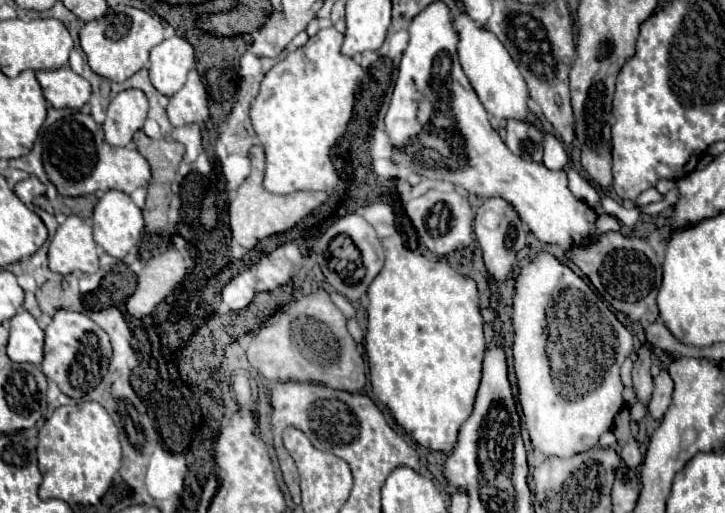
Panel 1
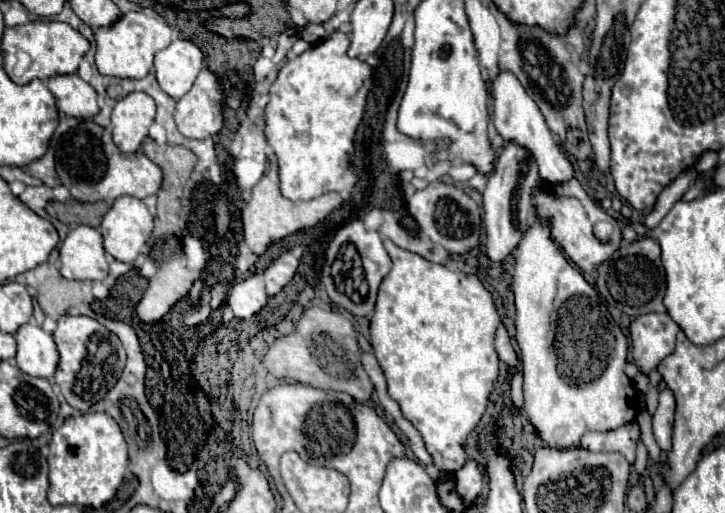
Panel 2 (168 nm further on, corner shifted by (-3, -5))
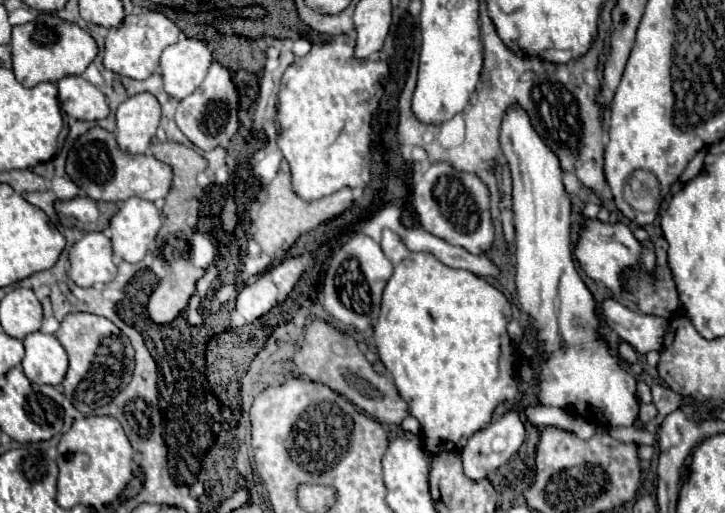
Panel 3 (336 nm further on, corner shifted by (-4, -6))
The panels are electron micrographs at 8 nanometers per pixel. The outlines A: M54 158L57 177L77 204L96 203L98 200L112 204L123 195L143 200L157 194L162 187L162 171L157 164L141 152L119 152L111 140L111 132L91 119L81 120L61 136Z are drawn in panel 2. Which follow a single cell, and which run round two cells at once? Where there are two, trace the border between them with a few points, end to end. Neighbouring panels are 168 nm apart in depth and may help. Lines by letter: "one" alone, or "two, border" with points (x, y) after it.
A: one

